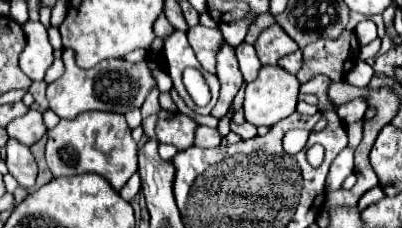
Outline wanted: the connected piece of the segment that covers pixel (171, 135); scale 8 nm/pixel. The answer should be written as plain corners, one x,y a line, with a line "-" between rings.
175,114
173,120
159,120
157,122
157,138
159,142
173,144
179,150
187,150
187,146
193,144
195,128
199,124
183,114

